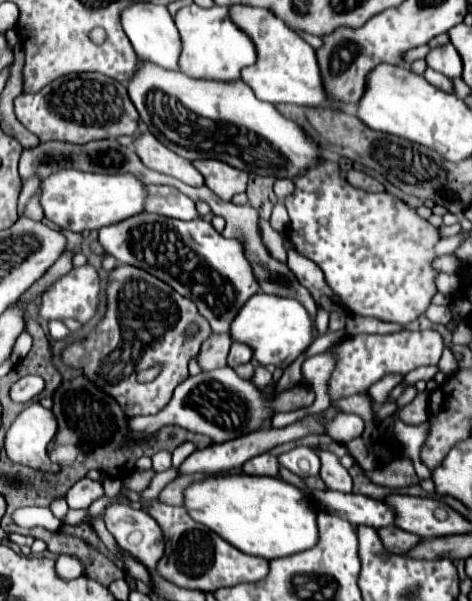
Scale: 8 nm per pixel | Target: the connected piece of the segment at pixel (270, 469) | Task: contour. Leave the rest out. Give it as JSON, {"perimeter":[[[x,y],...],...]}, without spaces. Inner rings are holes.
{"perimeter":[[[266,452],[242,464],[242,472],[260,474],[260,476],[278,476],[278,460],[274,452]]]}

